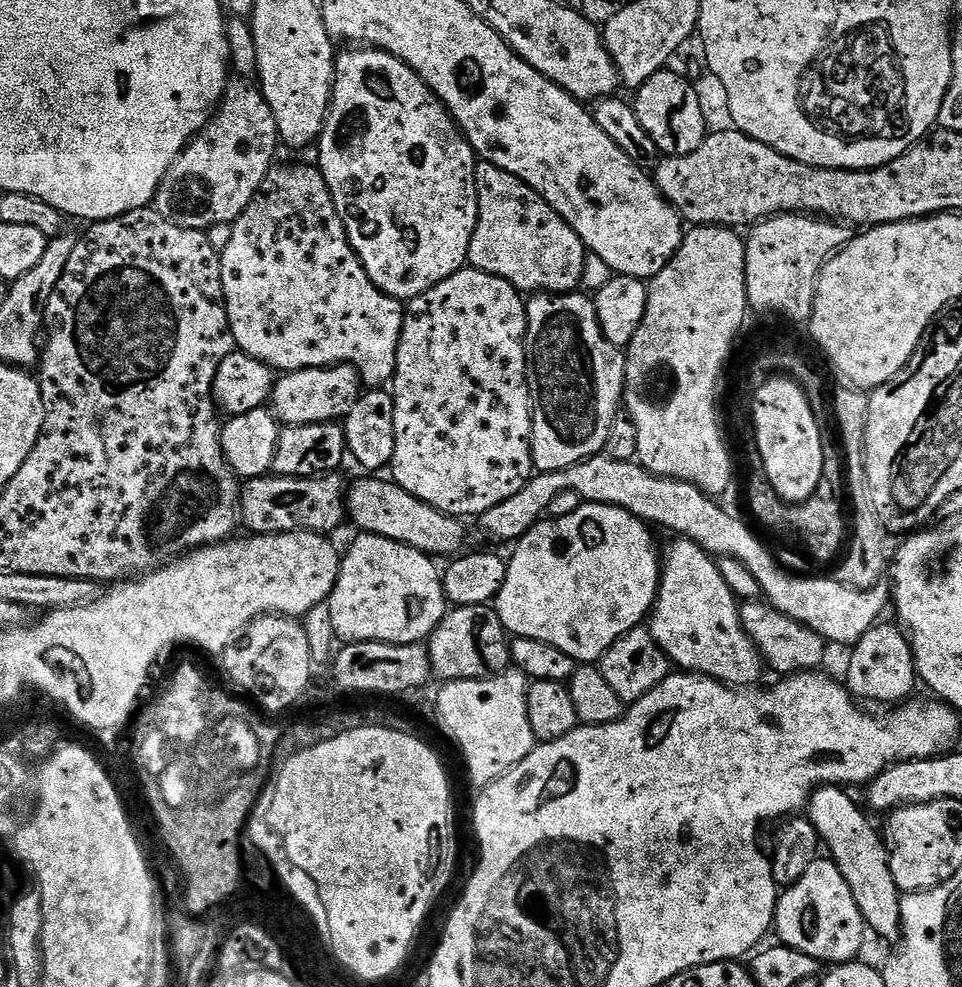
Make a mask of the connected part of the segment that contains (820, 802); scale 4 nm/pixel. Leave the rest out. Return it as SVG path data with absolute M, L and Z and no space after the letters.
M840 786L817 788L806 809L807 819L812 821L823 847L828 847L827 855L842 874L845 889L854 894L854 902L858 902L858 910L865 925L871 931L873 928L882 939L896 942L900 939L902 893L894 882L894 874L890 874L888 848L884 845L884 837L868 821L867 814L869 815L861 805L850 800L845 789Z

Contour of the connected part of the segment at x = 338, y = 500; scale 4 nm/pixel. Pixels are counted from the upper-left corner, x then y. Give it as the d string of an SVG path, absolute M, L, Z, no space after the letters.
M275 474L267 476L259 476L256 480L243 481L240 489L240 520L248 527L247 531L252 534L261 536L271 536L274 532L319 532L321 534L332 534L332 531L339 526L340 523L345 523L346 520L346 483L340 477L340 474L329 474L326 476L307 476L306 478L286 478L285 476L277 476Z

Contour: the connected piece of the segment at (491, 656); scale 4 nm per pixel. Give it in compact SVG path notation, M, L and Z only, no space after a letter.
M479 604L478 606L453 607L445 615L444 621L432 631L426 641L428 657L432 663L432 675L440 682L449 680L481 680L487 676L497 676L499 672L507 672L512 664L512 645L510 634L502 626L502 618L498 618L495 607Z

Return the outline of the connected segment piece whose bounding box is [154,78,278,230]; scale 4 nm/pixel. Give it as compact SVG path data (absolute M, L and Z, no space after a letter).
M244 78L229 79L228 88L224 91L224 99L217 108L216 115L187 144L182 154L178 154L166 178L162 178L154 201L156 211L162 214L162 218L183 228L207 230L219 224L231 224L240 217L242 210L246 210L246 206L262 186L266 174L273 168L276 144L278 145L278 137L274 114L259 87Z

